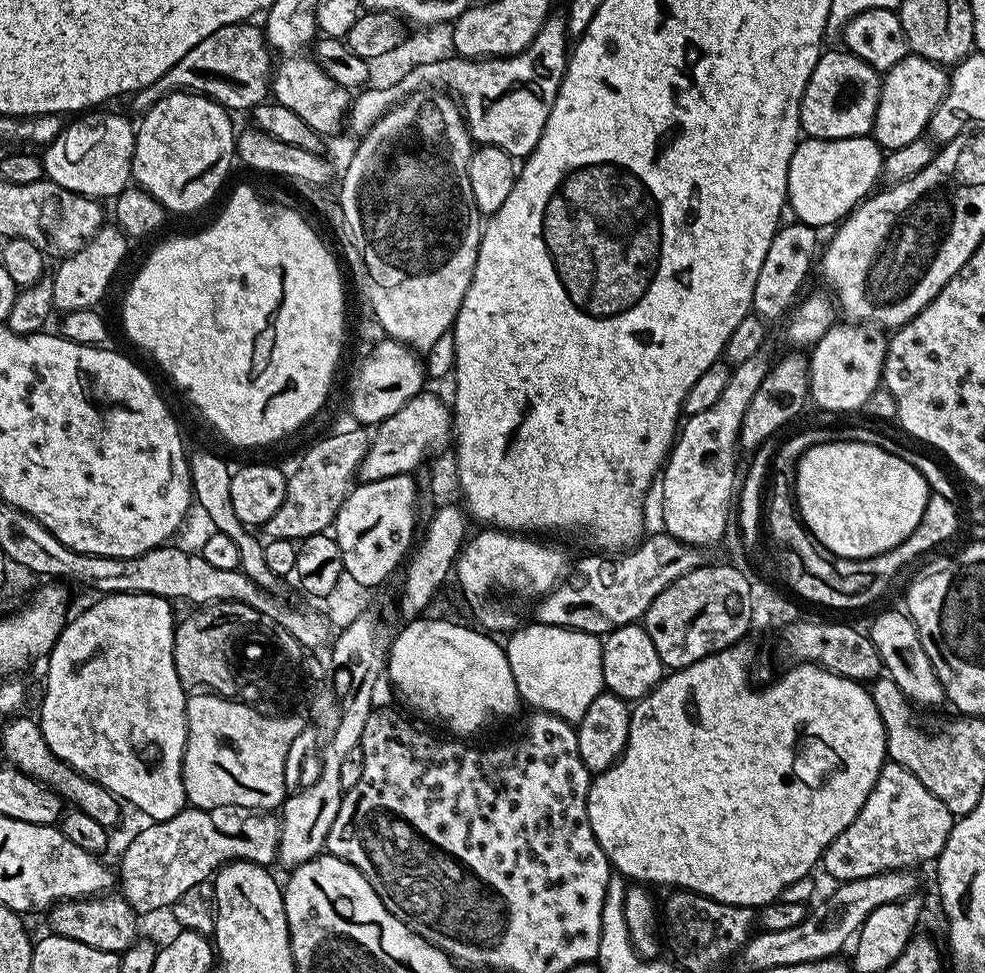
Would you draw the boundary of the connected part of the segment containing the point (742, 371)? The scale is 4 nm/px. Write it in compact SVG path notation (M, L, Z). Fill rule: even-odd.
M772 338L765 339L762 347L751 358L746 358L746 362L737 364L731 369L726 390L722 390L722 398L718 398L718 402L714 402L710 410L702 410L702 414L687 417L679 429L678 439L673 443L671 453L662 468L664 485L661 486L660 492L664 495L663 531L674 539L682 541L686 546L714 543L723 534L724 527L728 524L728 511L730 513L733 511L734 493L738 488L736 452L738 453L740 427L754 394L758 394L758 386L762 386L777 356L775 342Z

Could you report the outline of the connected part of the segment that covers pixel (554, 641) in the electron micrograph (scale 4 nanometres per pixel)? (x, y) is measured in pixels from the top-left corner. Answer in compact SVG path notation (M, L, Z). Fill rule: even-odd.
M530 622L517 628L507 640L504 649L521 699L532 708L578 724L605 689L601 637L572 628Z

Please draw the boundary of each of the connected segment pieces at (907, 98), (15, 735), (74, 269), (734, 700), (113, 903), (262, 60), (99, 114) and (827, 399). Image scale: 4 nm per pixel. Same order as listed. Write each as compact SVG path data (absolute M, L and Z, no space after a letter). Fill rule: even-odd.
M915 54L902 58L898 66L883 73L880 102L872 127L876 143L885 150L891 150L921 139L928 132L934 110L948 92L948 78L945 65L935 64Z
M20 718L9 719L12 721L4 728L4 752L12 759L9 761L26 775L32 776L41 784L48 785L52 791L57 792L60 797L67 801L75 811L90 814L90 818L94 818L94 822L98 822L98 826L109 830L115 829L115 824L120 820L121 801L117 800L114 794L110 794L110 790L98 786L98 782L94 782L80 772L74 771L69 764L57 758L50 750L50 746L46 746L46 742L40 733L39 723L35 719L16 719Z
M104 224L82 250L63 257L51 277L54 286L53 309L63 314L97 307L128 252L128 244L129 239L120 228L114 224Z
M737 642L731 648L724 648L721 652L714 652L711 656L702 658L698 662L694 662L688 668L682 668L673 671L671 674L665 675L660 683L656 685L654 691L649 696L645 696L643 700L635 701L634 707L631 709L632 717L630 718L630 734L628 741L624 747L624 752L616 759L616 764L610 766L605 772L599 773L593 779L591 786L588 788L588 817L590 818L590 830L594 830L594 838L598 842L598 846L602 846L602 850L606 854L609 865L619 875L623 876L625 881L635 882L640 886L651 886L650 884L672 884L673 889L683 890L685 892L697 892L711 900L717 900L723 904L733 904L734 906L746 906L757 910L763 909L765 904L773 903L779 900L782 890L786 890L786 886L790 886L794 882L798 882L803 876L809 875L813 870L812 867L821 863L824 851L830 846L830 842L834 842L834 838L838 838L838 834L842 834L842 830L846 830L846 826L850 826L850 822L854 822L854 818L858 814L858 810L862 810L862 806L866 802L866 798L874 790L874 786L880 777L880 771L883 770L888 760L888 739L886 738L886 730L884 723L880 717L878 706L874 702L871 691L863 683L851 680L848 677L842 677L829 669L822 668L818 664L800 664L796 668L785 671L779 678L773 679L769 688L751 688L748 685L748 674L750 678L750 668L748 672L748 648L747 643Z
M101 894L89 896L82 900L64 900L61 904L53 904L47 913L48 924L53 933L62 938L70 938L74 942L82 942L82 946L94 946L94 950L107 952L124 952L141 935L136 925L138 913L130 906L123 895Z
M245 22L222 26L222 30L214 30L210 38L202 38L202 42L198 42L190 54L182 54L182 58L178 58L178 62L174 62L174 66L162 74L162 78L131 93L133 110L137 114L149 112L162 97L171 92L196 92L199 96L210 97L229 110L251 110L256 105L265 103L270 96L274 56L264 39L263 31L254 25L255 23Z
M108 110L88 112L73 119L76 121L71 121L60 137L43 149L44 154L42 153L40 159L45 177L54 181L56 185L92 199L110 200L131 183L136 131L133 124L122 115L104 111Z
M848 322L830 329L810 350L810 400L828 412L856 412L878 391L888 357L889 337L875 326Z

